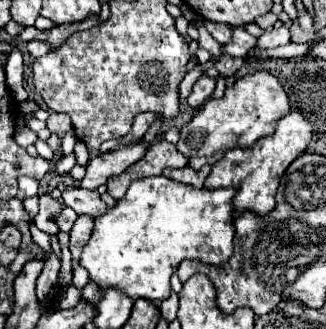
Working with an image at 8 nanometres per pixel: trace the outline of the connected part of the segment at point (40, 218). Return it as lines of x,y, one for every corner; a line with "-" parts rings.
40,195
40,211
38,211
38,215
34,217
32,223
40,231
54,235
54,233
60,231
58,225
56,225
56,217
60,215
60,211
62,211
62,203
60,201
52,199
50,195

